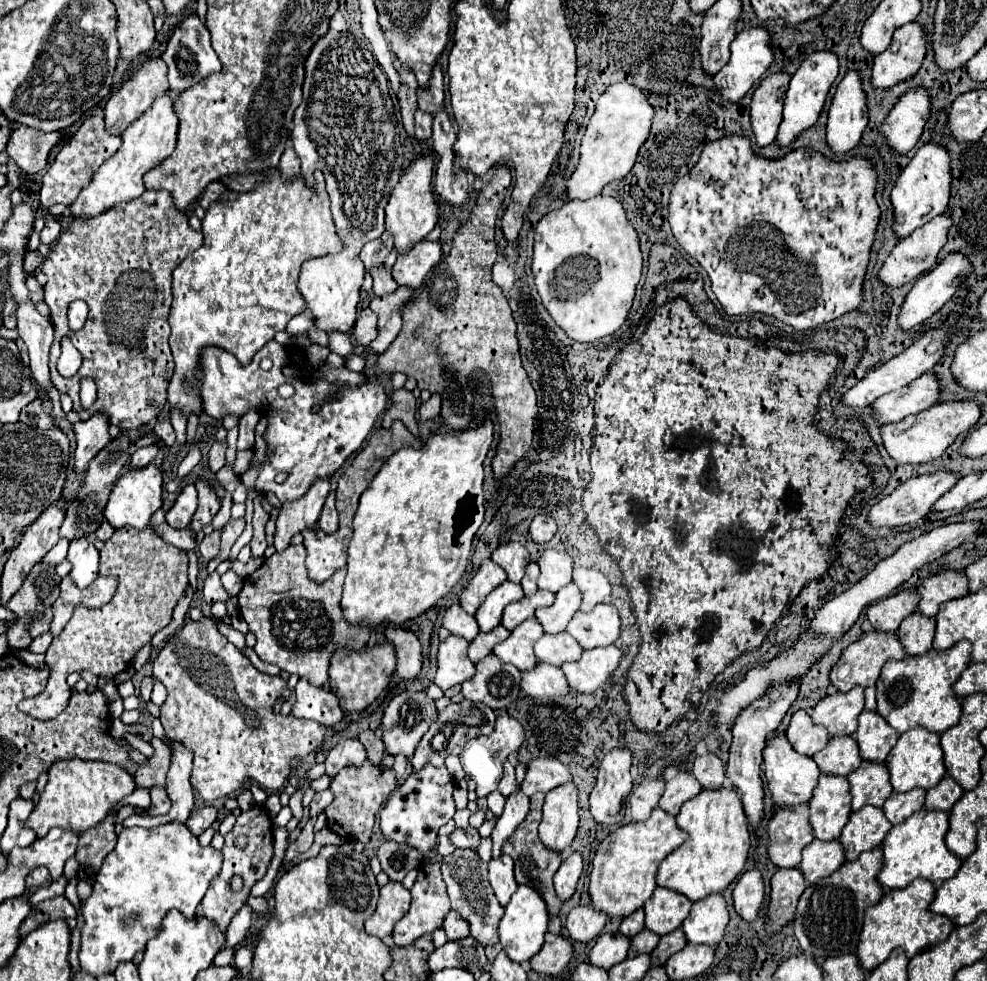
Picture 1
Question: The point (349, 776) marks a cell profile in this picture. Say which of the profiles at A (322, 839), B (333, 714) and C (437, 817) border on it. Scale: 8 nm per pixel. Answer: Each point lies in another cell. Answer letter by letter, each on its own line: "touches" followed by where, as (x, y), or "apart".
A: touches (336, 834)
B: apart
C: touches (385, 802)

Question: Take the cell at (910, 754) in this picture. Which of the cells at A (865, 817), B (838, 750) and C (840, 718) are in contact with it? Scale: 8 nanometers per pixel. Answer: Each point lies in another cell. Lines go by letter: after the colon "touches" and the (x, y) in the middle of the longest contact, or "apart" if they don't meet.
A: apart
B: apart
C: apart

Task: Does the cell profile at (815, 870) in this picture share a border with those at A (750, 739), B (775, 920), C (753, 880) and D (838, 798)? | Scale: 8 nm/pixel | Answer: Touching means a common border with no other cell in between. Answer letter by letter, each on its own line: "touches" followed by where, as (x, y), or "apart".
A: apart
B: touches (803, 875)
C: apart
D: touches (826, 840)

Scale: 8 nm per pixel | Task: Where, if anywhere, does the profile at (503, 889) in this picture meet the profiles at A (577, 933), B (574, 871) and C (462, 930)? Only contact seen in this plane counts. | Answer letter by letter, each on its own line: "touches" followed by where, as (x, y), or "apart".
A: apart
B: apart
C: apart

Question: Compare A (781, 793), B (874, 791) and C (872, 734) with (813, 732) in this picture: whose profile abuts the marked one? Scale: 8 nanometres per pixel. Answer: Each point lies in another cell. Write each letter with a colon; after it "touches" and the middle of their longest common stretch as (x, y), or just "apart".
A: touches (793, 747)
B: apart
C: apart

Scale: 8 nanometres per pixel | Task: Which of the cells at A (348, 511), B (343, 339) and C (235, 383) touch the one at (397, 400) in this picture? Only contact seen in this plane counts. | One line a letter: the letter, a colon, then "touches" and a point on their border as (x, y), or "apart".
A: touches (403, 425)
B: apart
C: touches (386, 409)

